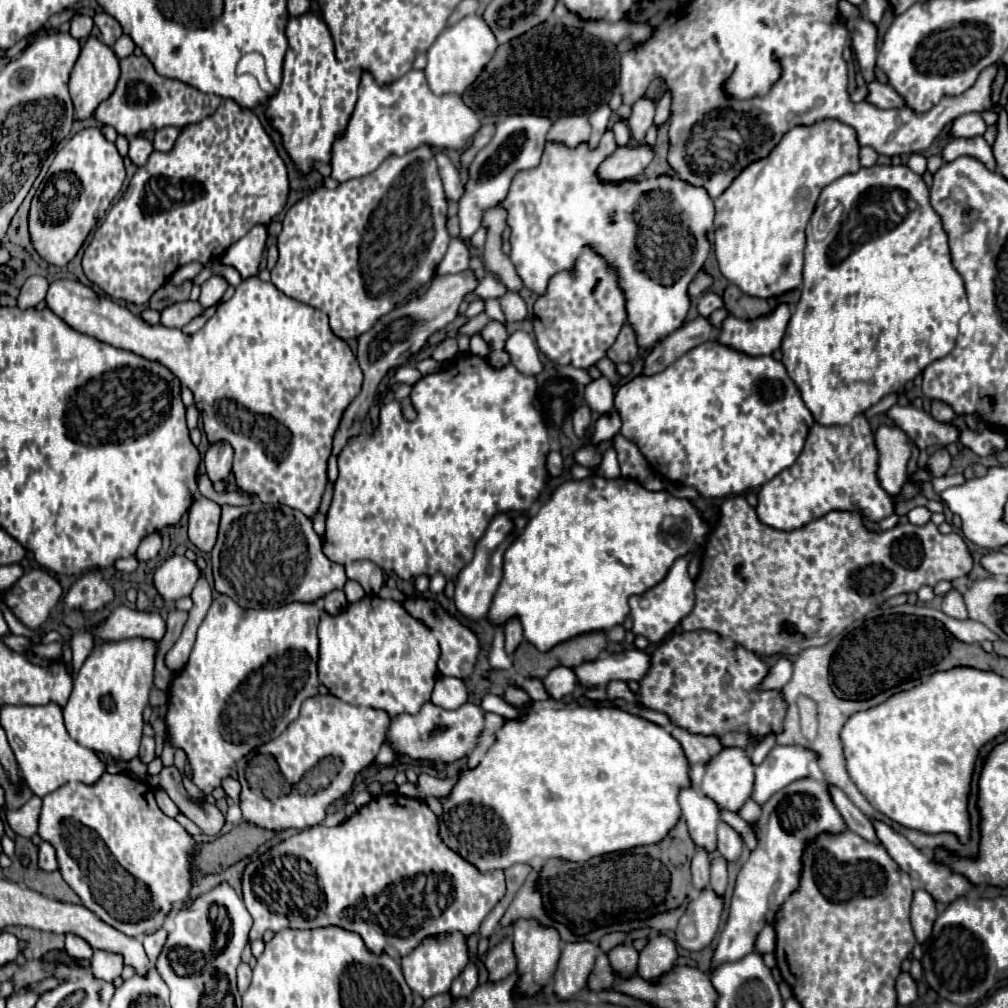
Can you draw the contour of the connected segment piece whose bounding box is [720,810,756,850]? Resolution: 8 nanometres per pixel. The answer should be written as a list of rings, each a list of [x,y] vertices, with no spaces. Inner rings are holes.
[[[726,810],[720,812],[720,818],[722,818],[726,824],[730,824],[730,826],[740,834],[740,838],[744,840],[744,844],[746,844],[748,850],[754,850],[754,848],[756,848],[756,836],[754,836],[754,830],[752,830],[752,826],[750,826],[748,822],[744,822],[738,814],[728,814]]]

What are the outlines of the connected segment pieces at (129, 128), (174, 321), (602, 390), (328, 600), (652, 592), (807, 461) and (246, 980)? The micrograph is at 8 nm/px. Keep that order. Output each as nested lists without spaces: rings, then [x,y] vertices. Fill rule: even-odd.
[[[132,54],[120,60],[118,86],[114,94],[98,106],[94,116],[106,126],[116,128],[116,132],[122,136],[138,136],[140,132],[146,132],[146,130],[160,130],[164,126],[184,128],[188,124],[200,122],[206,116],[214,114],[220,104],[222,104],[220,96],[202,94],[200,90],[188,84],[182,84],[180,80],[160,76],[146,56]]]
[[[192,300],[178,302],[178,304],[172,304],[170,308],[166,308],[162,312],[162,324],[164,326],[172,326],[172,328],[182,328],[192,318],[200,316],[202,312],[204,312],[204,308],[200,306],[200,302],[192,302]]]
[[[604,376],[586,386],[584,398],[586,398],[588,406],[592,408],[592,412],[596,412],[598,416],[614,410],[614,388],[608,382],[608,378],[604,378]]]
[[[332,590],[322,598],[322,606],[328,610],[328,614],[338,614],[344,606],[346,606],[346,596],[342,594],[342,590]]]
[[[688,552],[680,558],[676,558],[662,582],[658,582],[656,586],[646,590],[644,594],[630,596],[628,604],[630,604],[630,616],[632,616],[632,622],[634,622],[632,632],[636,636],[644,636],[652,644],[658,644],[680,624],[680,620],[684,616],[690,614],[690,610],[694,606],[694,582],[688,576],[688,562],[690,562],[692,556],[694,556],[694,552]]]
[[[860,414],[852,420],[850,426],[820,426],[814,424],[804,450],[800,454],[800,458],[796,460],[794,466],[790,466],[788,470],[780,472],[774,480],[766,482],[760,490],[758,490],[758,504],[756,504],[756,514],[760,518],[762,524],[776,528],[776,530],[798,530],[834,510],[840,512],[858,512],[864,520],[872,520],[872,522],[880,522],[882,518],[890,516],[894,512],[894,498],[880,486],[878,476],[878,450],[874,446],[874,436],[870,430],[868,420]]]
[[[240,964],[238,966],[238,990],[240,992],[246,992],[246,988],[250,986],[250,980],[252,980],[252,970],[248,964]]]

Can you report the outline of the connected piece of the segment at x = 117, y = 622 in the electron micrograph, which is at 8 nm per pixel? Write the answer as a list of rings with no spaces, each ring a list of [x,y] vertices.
[[[126,606],[116,608],[96,630],[96,640],[126,640],[126,638],[144,638],[160,644],[166,634],[166,622],[160,612],[138,612]]]

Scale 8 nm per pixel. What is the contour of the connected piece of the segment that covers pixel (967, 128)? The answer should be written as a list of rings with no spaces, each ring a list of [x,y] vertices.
[[[968,112],[956,118],[952,124],[952,136],[956,138],[972,138],[972,136],[982,136],[986,132],[986,122],[980,112]]]

